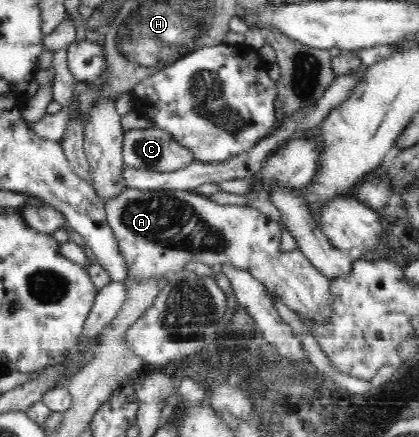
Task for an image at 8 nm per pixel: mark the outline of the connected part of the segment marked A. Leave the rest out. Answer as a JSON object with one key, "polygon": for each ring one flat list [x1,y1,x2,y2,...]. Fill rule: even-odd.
{"polygon":[[126,188,120,197,116,195,114,199,108,199,105,215,128,263,128,277,124,283,111,280,97,292,79,343,66,355,66,375,54,386,66,386,84,367,81,365,83,351,96,345,97,337,118,315,126,301,128,283,182,272,189,263,198,262,217,269,230,264,248,270,252,278,275,293,284,305,315,325,330,323,330,317,334,315,334,294,329,279,316,270,300,250,282,251,282,224,268,219,253,206,218,205,190,190]]}

